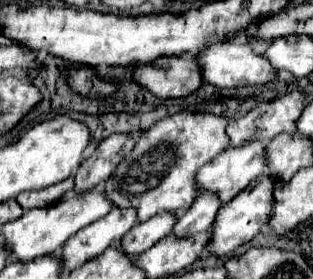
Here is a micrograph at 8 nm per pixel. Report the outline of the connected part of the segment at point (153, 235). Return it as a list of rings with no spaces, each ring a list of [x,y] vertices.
[[[157,215],[147,223],[139,223],[137,227],[131,227],[131,231],[127,231],[119,241],[121,251],[133,257],[151,249],[159,239],[167,235],[167,231],[171,231],[171,223],[175,223],[171,215]]]

